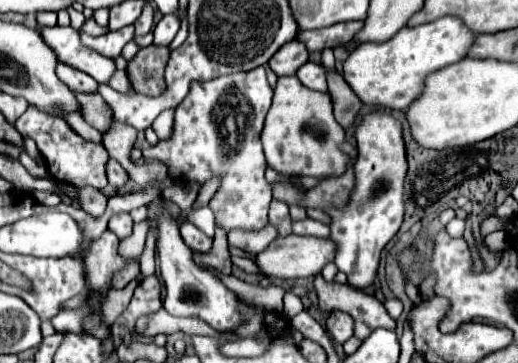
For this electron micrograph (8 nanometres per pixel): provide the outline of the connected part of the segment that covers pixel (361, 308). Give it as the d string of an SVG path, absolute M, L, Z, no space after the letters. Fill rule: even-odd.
M316 275L316 293L318 293L318 311L332 313L332 311L346 311L356 323L356 337L366 339L374 329L394 329L396 321L386 313L384 305L373 295L366 295L364 291L352 289L348 285L326 283L322 275Z

